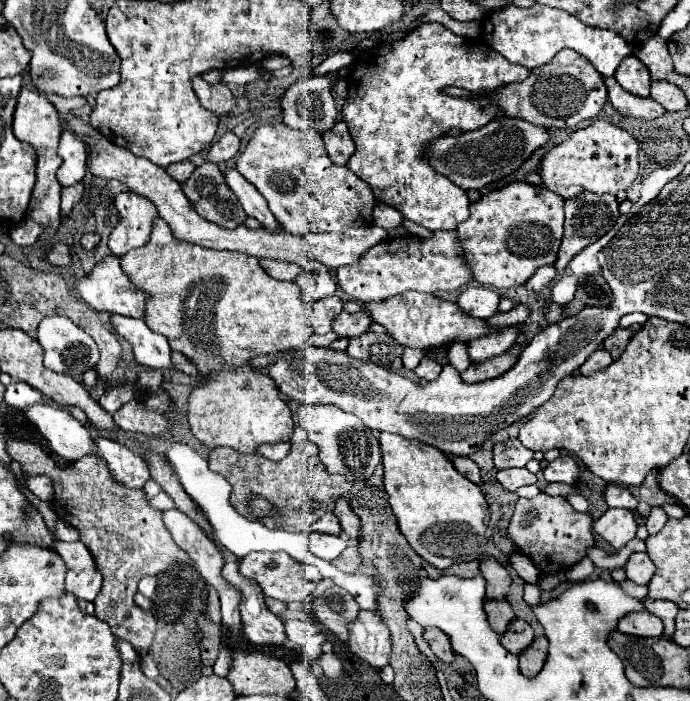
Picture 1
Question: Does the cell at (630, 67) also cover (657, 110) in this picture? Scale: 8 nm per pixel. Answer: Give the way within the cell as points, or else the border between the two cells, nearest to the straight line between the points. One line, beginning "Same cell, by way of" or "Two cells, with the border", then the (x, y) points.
Two cells, with the border (614, 77), (615, 80), (617, 80), (617, 82), (625, 90), (627, 90), (627, 92), (633, 93), (635, 94), (635, 96), (649, 97)

